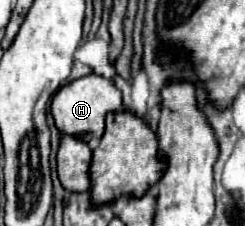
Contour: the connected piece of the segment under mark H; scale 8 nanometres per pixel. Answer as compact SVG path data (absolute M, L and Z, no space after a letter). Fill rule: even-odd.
M91 73L91 75L85 75L81 79L75 79L75 81L67 83L65 87L61 87L57 91L57 95L53 97L51 113L53 113L55 125L61 133L73 135L73 137L89 143L91 147L95 147L103 137L105 115L109 111L119 111L121 107L123 107L121 91L115 87L113 79L105 79L101 75Z

